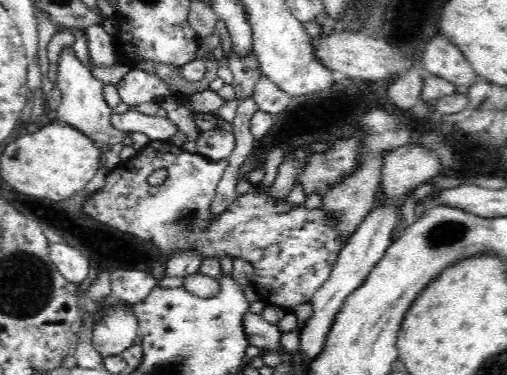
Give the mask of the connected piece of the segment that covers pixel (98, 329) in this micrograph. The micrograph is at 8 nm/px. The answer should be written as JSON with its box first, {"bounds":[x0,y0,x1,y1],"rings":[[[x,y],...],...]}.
{"bounds":[92,305,140,359],"rings":[[[119,305],[107,313],[94,322],[92,338],[93,347],[104,359],[122,355],[124,350],[134,344],[134,338],[140,333],[133,309]]]}

